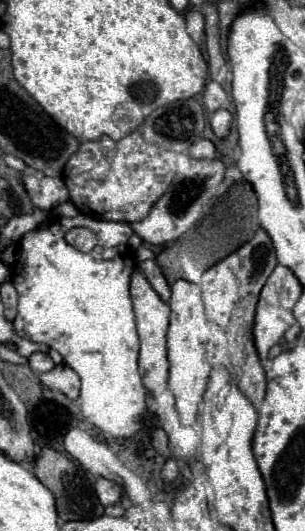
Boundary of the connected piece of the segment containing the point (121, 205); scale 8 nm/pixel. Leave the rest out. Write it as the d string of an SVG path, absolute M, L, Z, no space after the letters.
M132 132L120 142L102 136L96 142L80 144L64 168L64 182L70 190L70 200L84 216L130 224L146 218L154 202L170 186L174 174L176 154L156 144L146 144L140 132Z

